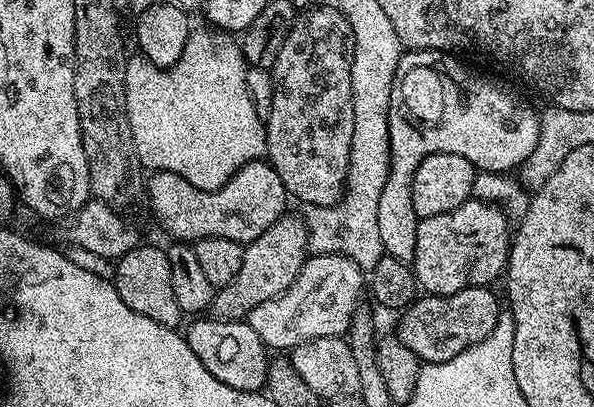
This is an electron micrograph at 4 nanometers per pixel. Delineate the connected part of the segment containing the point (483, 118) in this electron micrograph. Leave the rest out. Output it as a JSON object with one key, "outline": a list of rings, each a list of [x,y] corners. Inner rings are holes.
{"outline":[[[416,48],[403,51],[400,62],[396,66],[396,74],[392,82],[392,98],[388,106],[390,170],[388,172],[388,178],[384,182],[384,190],[380,190],[380,203],[376,210],[376,226],[380,226],[380,242],[382,243],[383,253],[395,256],[402,261],[413,261],[414,255],[416,254],[416,230],[418,229],[418,221],[420,218],[412,210],[412,178],[416,174],[416,166],[420,166],[420,162],[424,162],[424,158],[428,158],[432,154],[460,154],[460,158],[468,158],[468,162],[472,162],[475,169],[484,172],[510,174],[515,170],[521,169],[522,164],[528,158],[528,154],[532,154],[532,150],[536,150],[536,142],[540,138],[540,126],[542,122],[537,111],[534,113],[526,104],[518,105],[504,89],[497,88],[492,81],[485,80],[482,76],[477,76],[472,69],[465,68],[458,60],[461,59],[459,59],[457,55],[449,52],[437,52],[436,50],[428,50],[427,48]]]}

